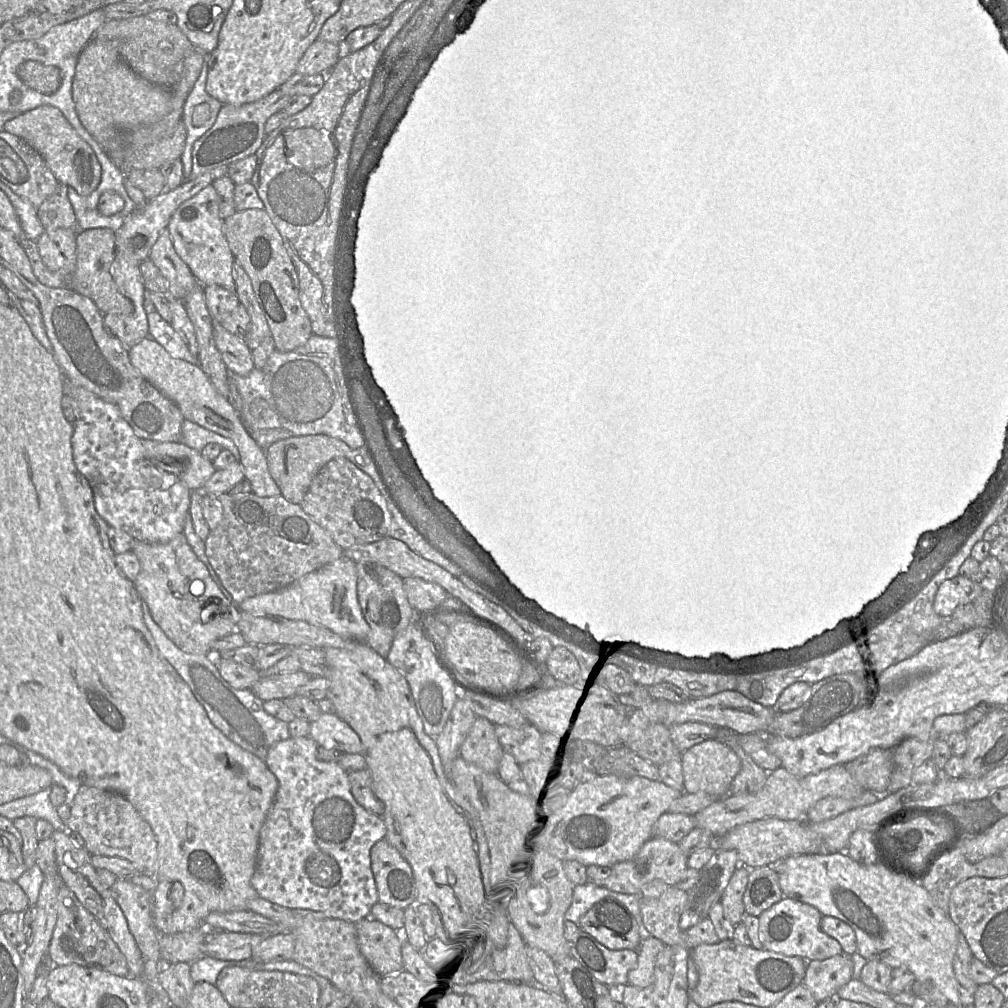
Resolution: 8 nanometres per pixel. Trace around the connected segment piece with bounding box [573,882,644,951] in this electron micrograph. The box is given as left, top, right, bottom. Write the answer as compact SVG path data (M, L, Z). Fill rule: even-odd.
M587 882L574 888L573 899L577 894L586 892L586 889L603 890L604 895L599 902L594 904L580 919L579 927L582 931L594 937L599 943L610 950L636 950L638 951L642 941L639 925L634 915L628 910L628 905L641 905L640 895L628 895L612 892L603 886L597 886Z

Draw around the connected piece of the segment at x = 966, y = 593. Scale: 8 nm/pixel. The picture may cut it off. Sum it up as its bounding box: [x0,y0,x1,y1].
[934,575,981,617]

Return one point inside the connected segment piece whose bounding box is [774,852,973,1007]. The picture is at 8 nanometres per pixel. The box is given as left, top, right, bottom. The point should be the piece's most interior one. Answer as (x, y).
(894, 919)

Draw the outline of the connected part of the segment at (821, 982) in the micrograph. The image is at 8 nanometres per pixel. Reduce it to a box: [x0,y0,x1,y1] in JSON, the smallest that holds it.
[802,953,853,1003]

